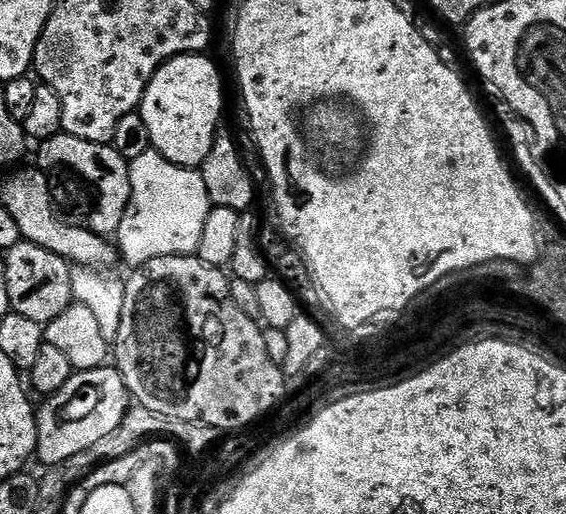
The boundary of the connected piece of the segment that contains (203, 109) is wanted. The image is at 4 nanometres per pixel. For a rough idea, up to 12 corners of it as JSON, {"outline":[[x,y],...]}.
{"outline":[[206,54],[178,55],[149,81],[151,146],[202,168],[223,115]]}

